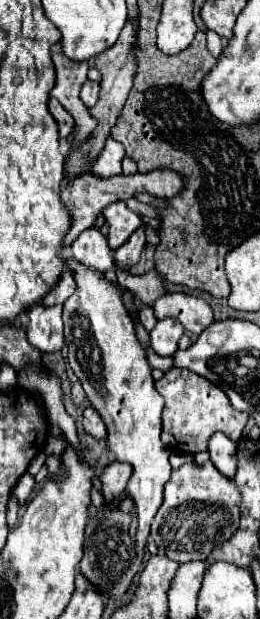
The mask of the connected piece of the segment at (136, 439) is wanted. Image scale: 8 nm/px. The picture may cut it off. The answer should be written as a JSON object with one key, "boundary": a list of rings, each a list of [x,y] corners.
{"boundary":[[[67,258],[65,262],[71,264],[77,280],[77,292],[63,304],[65,342],[69,348],[67,360],[79,378],[89,404],[99,412],[109,430],[109,450],[115,452],[119,462],[129,462],[133,466],[127,490],[119,494],[119,506],[101,508],[91,516],[85,532],[85,556],[79,570],[103,594],[121,598],[143,566],[143,548],[147,544],[151,520],[161,506],[165,480],[171,478],[169,450],[159,438],[163,398],[153,386],[151,366],[145,350],[135,338],[131,316],[125,310],[117,288],[105,280],[101,272],[85,268],[73,258]]]}

